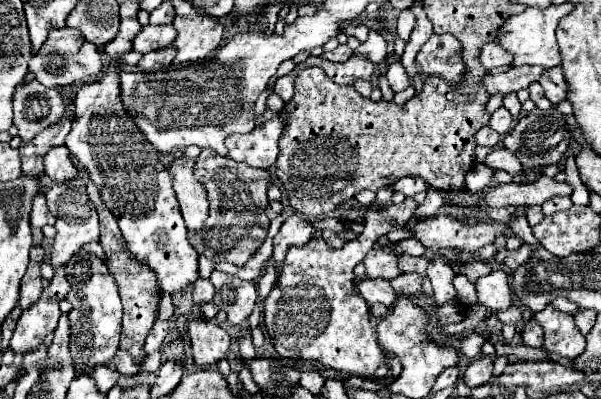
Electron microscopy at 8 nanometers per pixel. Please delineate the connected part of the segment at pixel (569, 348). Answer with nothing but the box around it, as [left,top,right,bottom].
[533,304,585,358]

